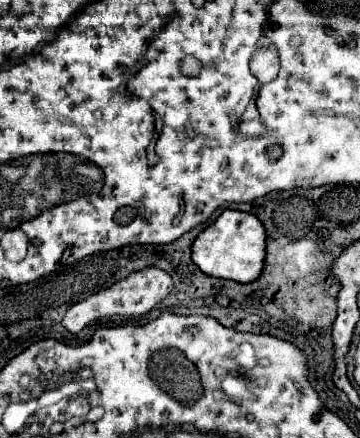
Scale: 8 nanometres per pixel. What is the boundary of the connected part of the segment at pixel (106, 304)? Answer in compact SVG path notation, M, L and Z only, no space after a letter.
M143 268L143 270L137 270L137 272L131 272L127 278L115 282L113 286L73 304L65 316L63 316L63 326L77 334L85 324L93 322L93 320L99 320L99 318L105 318L105 316L113 316L113 314L121 314L121 316L139 316L139 314L145 314L149 312L155 304L159 304L173 288L173 280L167 272L159 270L159 268Z

